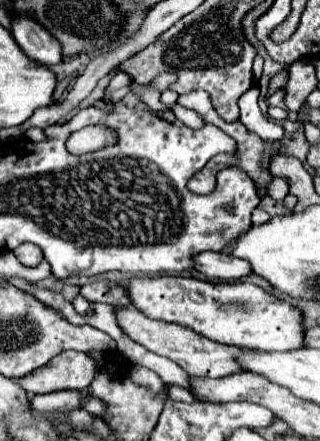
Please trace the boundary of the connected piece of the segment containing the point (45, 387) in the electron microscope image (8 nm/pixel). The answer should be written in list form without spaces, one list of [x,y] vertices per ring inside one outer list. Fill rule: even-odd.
[[[64,351],[46,367],[18,379],[16,383],[30,393],[50,393],[60,389],[84,391],[96,375],[96,361],[88,353]]]

